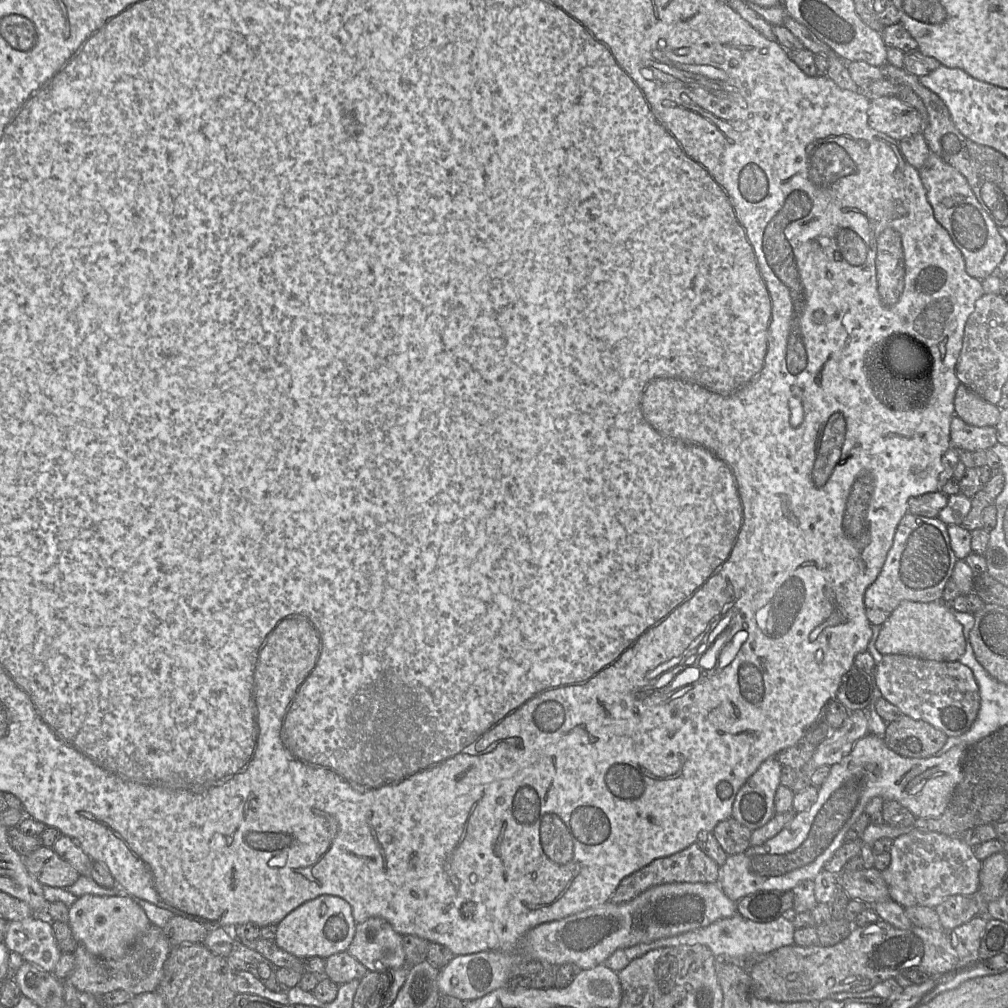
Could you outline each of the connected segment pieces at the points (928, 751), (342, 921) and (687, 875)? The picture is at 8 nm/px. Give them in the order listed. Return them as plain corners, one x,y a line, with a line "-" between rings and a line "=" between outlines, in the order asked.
902,715
887,724
883,740
897,754
908,758
935,756
945,745
948,736
923,720
=
323,894
301,904
277,924
275,942
298,958
329,956
347,951
356,931
351,905
343,898
=
694,843
667,857
653,860
647,866
625,877
618,885
608,902
620,904
628,902
647,889
667,883
715,883
719,881
720,867
699,846

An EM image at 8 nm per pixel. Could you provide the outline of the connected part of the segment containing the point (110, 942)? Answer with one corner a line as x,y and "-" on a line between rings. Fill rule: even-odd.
85,894
78,897
68,909
68,924
77,943
82,944
89,953
108,960
122,958
151,925
144,910
131,898
122,895

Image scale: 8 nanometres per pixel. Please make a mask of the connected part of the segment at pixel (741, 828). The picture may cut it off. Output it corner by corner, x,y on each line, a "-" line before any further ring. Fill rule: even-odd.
730,817
715,826
713,835
728,855
735,855
750,847
752,831
735,818

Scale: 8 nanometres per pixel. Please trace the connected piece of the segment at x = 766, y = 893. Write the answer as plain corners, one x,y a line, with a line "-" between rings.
761,890
736,902
737,913
757,923
773,921
793,906
792,890

